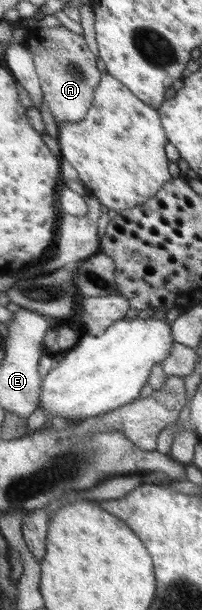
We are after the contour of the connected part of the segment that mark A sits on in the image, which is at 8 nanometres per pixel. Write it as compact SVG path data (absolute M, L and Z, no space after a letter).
M62 26L34 28L30 29L30 34L26 37L24 45L26 49L28 49L28 53L32 56L43 100L50 108L56 123L70 123L82 120L92 105L95 88L98 87L100 81L100 71L96 68L96 65L94 65L94 55L88 51L88 47L86 47L84 39L82 39L82 35L76 35Z

